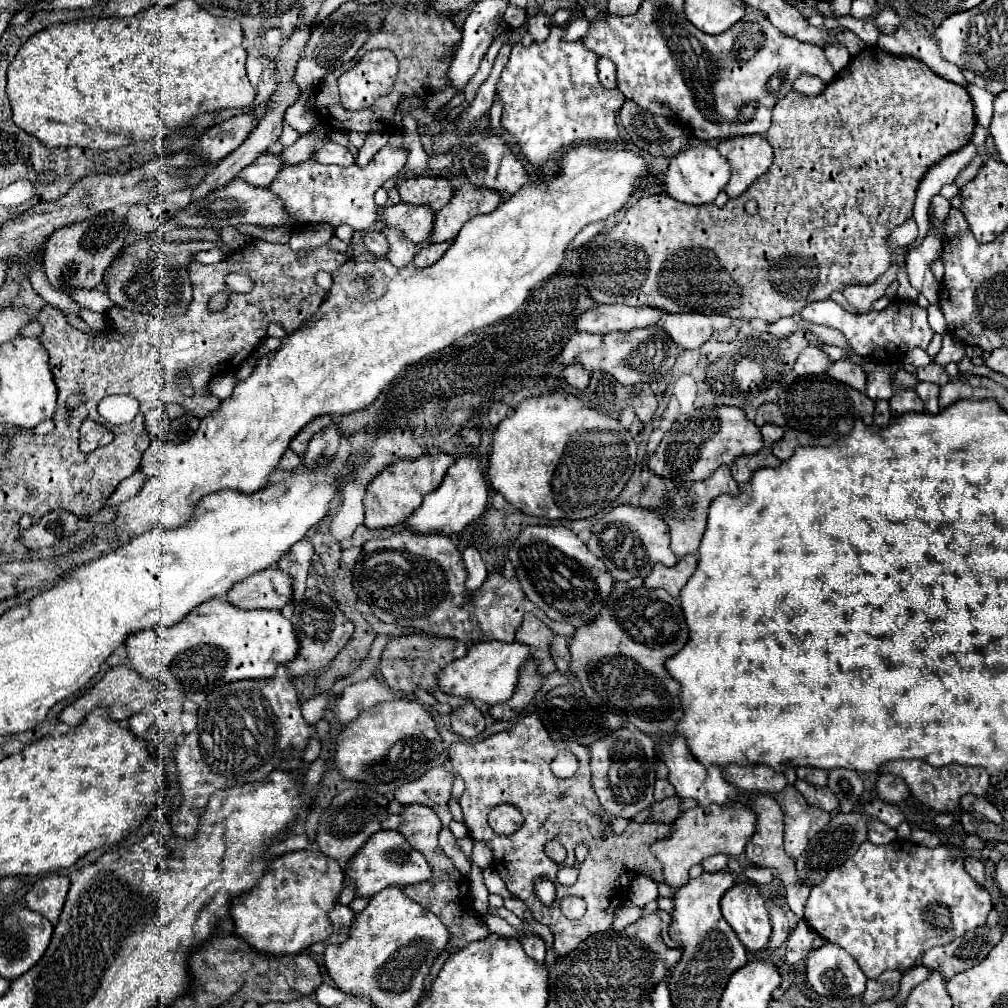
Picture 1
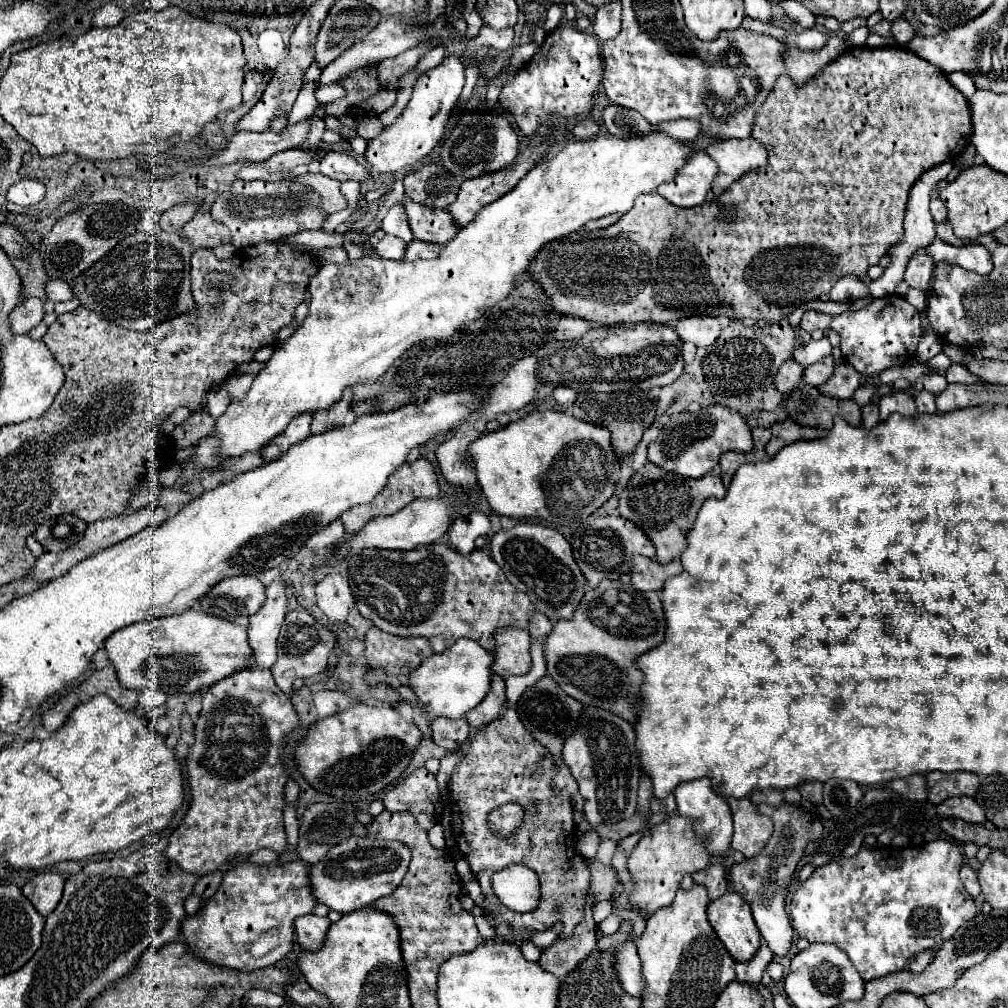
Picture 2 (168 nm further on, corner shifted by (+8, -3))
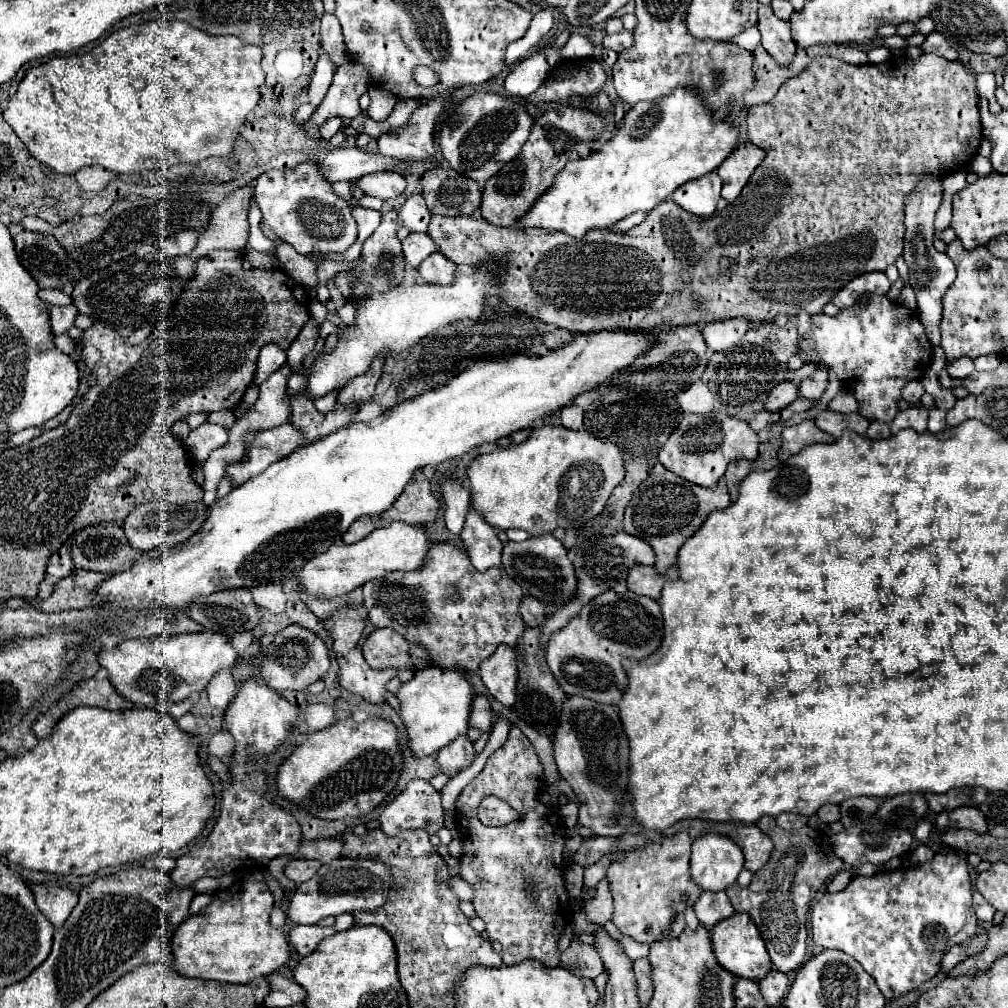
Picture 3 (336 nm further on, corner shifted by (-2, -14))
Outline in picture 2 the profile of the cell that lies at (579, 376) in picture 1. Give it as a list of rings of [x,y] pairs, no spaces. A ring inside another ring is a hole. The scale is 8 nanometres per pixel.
[[[556,387],[552,395],[564,407],[570,407],[574,403],[574,399],[576,399],[576,391],[572,387]]]

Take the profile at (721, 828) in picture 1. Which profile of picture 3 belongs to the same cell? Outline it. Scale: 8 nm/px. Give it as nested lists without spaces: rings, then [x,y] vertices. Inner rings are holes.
[[[678,832],[644,848],[626,852],[624,862],[620,862],[620,858],[610,862],[606,878],[614,898],[612,922],[624,936],[650,944],[664,934],[678,936],[678,932],[686,928],[684,912],[686,908],[692,908],[702,894],[702,888],[690,880],[690,846],[690,836]]]

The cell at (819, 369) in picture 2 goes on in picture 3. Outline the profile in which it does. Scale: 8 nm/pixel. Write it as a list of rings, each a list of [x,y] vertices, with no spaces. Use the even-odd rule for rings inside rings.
[[[816,370],[814,374],[810,374],[808,378],[798,382],[798,394],[806,400],[816,402],[820,398],[820,394],[826,390],[826,386],[828,386],[828,372]]]

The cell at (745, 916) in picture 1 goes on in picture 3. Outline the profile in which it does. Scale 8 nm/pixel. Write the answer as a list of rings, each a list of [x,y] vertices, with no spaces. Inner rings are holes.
[[[734,914],[712,928],[712,950],[718,962],[722,962],[724,970],[730,970],[730,974],[734,974],[736,978],[748,978],[758,982],[772,970],[772,962],[762,942],[762,936],[746,914]]]

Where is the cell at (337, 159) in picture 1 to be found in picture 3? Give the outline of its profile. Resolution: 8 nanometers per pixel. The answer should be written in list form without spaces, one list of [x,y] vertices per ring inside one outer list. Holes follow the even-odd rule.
[[[376,172],[376,174],[368,174],[364,178],[354,180],[352,186],[362,188],[364,194],[368,196],[394,200],[406,192],[406,178],[398,172]]]

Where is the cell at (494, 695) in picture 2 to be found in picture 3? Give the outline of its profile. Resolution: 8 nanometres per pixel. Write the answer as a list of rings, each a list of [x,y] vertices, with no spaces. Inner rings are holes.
[[[476,696],[470,708],[470,726],[466,736],[474,742],[482,732],[488,732],[492,728],[492,710],[486,696]]]

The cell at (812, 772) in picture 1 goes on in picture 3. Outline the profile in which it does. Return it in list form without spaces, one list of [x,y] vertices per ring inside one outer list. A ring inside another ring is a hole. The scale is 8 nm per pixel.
[[[826,804],[818,810],[818,818],[826,824],[832,824],[832,822],[840,820],[840,808],[836,804]]]

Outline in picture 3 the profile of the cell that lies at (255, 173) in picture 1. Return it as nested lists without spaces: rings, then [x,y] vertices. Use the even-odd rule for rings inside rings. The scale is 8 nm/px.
[[[356,146],[334,148],[326,154],[326,160],[320,162],[328,182],[352,182],[374,172],[402,172],[408,164],[410,162],[402,162],[398,158],[386,158],[384,154],[368,154]]]

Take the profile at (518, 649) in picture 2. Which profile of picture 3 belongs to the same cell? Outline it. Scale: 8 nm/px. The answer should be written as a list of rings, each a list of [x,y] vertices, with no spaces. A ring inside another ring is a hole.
[[[502,644],[496,648],[496,652],[486,658],[480,668],[480,678],[486,686],[486,690],[504,706],[514,706],[516,702],[516,650]]]

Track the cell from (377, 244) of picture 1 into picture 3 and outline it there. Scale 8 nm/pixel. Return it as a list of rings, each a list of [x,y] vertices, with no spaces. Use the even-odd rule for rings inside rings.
[[[412,232],[408,238],[402,240],[402,248],[404,248],[406,264],[412,266],[412,268],[420,266],[420,262],[424,258],[428,258],[430,254],[434,254],[438,250],[436,244],[434,244],[434,240],[426,232],[422,232],[422,234]]]

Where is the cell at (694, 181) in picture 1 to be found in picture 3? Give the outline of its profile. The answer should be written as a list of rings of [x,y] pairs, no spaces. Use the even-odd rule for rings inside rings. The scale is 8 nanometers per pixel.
[[[710,172],[674,190],[672,200],[686,212],[706,218],[716,212],[716,204],[720,200],[720,188],[722,188],[720,176],[716,172]]]

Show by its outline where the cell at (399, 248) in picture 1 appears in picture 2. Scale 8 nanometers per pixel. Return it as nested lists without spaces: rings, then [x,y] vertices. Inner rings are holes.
[[[402,203],[400,205],[394,205],[388,211],[388,215],[382,221],[382,231],[386,235],[396,235],[398,239],[404,239],[404,243],[410,243],[414,239],[412,233],[410,233],[410,227],[408,227],[408,219],[406,219],[406,213],[404,213]]]

